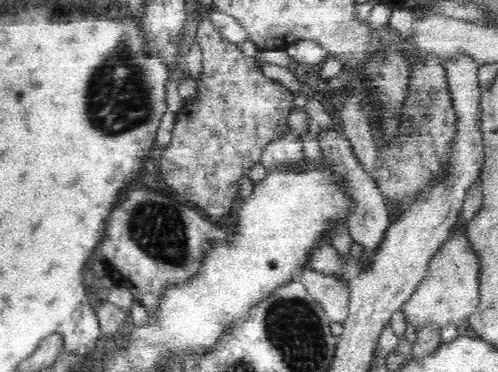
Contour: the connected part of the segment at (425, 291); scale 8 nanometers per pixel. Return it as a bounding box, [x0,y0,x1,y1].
[402,233,482,329]

